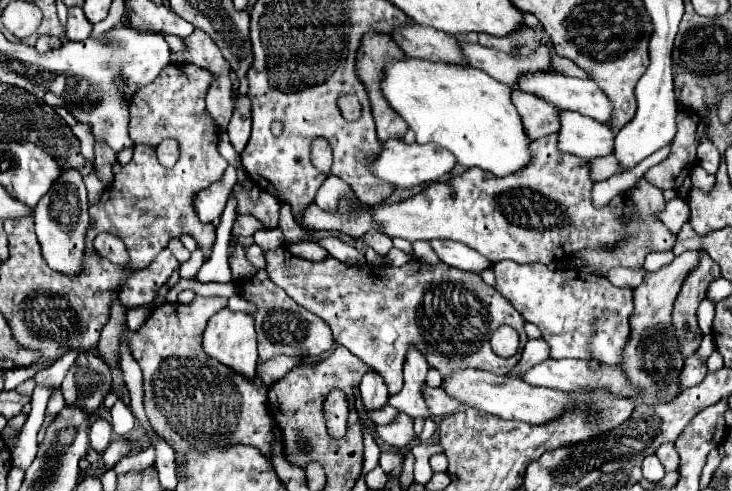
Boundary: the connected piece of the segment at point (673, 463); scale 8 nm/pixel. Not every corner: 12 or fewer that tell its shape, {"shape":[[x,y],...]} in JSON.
{"shape":[[672,442],[656,450],[668,470],[678,470],[678,452]]}

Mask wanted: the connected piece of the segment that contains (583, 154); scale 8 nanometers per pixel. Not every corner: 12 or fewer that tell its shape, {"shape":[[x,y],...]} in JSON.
{"shape":[[560,114],[558,150],[584,160],[612,154],[606,124]]}

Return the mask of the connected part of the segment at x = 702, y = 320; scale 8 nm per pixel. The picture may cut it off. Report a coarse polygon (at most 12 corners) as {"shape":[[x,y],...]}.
{"shape":[[702,300],[696,318],[704,334],[712,332],[714,304]]}

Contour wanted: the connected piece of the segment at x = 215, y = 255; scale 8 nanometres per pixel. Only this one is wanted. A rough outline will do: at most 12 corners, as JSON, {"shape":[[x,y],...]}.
{"shape":[[236,196],[216,228],[211,257],[194,276],[200,282],[233,280],[228,262],[228,240],[236,220]]}

